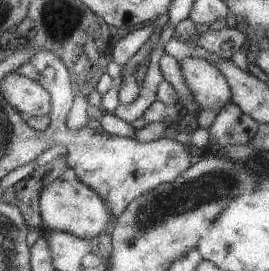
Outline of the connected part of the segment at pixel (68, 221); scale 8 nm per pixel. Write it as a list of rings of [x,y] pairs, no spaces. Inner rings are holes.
[[[78,179],[55,181],[39,193],[39,197],[46,231],[59,230],[81,238],[92,239],[98,237],[102,232],[111,232],[111,225],[114,221],[116,225],[118,221],[118,218],[114,219],[107,201],[104,201],[103,197],[95,192],[95,189]]]

